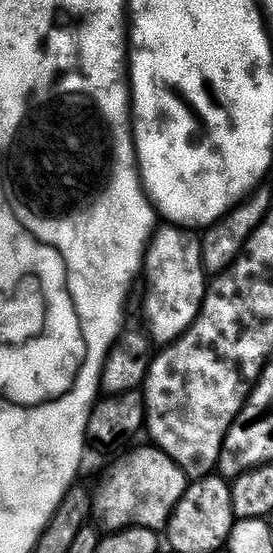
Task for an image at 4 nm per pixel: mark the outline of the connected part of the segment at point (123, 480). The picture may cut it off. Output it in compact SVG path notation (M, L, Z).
M148 446L123 456L103 476L93 496L93 508L99 511L99 524L108 533L123 528L166 529L177 502L187 493L188 478L160 448Z

